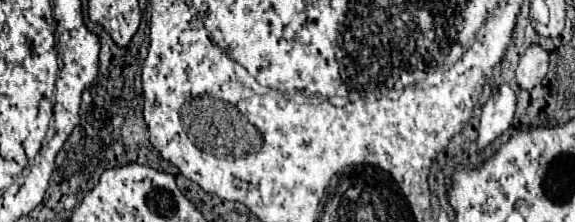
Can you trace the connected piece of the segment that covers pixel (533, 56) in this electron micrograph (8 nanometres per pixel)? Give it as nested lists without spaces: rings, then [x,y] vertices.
[[[533,43],[521,55],[515,79],[521,89],[531,89],[539,85],[539,81],[543,81],[543,77],[547,75],[547,69],[549,69],[549,51],[543,45]]]

